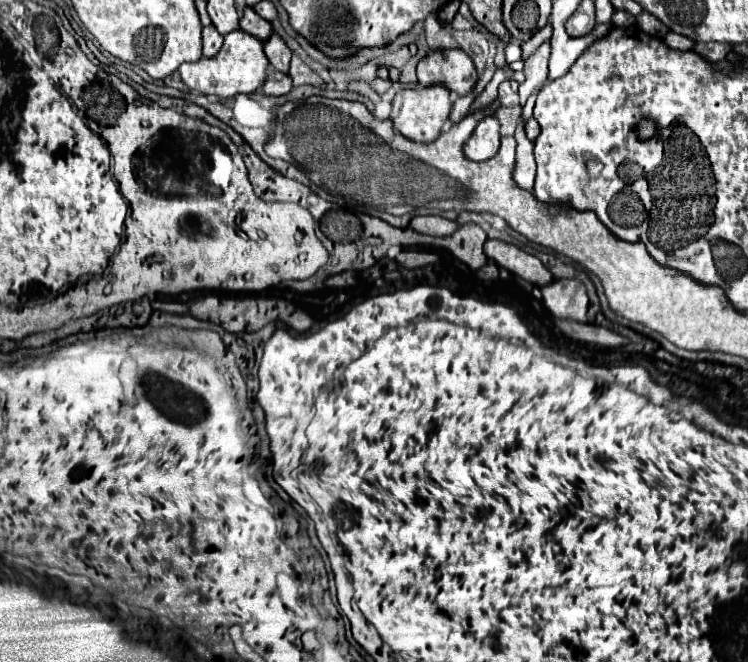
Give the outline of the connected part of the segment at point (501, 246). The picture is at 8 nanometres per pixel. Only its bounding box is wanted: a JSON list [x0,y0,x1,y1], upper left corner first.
[484,240,554,286]

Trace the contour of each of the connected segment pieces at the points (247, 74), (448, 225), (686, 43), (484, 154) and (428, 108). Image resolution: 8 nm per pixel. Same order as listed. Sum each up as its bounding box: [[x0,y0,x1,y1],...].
[[178,30,270,98],[410,215,456,236],[664,32,696,50],[464,114,500,162],[390,84,452,142]]

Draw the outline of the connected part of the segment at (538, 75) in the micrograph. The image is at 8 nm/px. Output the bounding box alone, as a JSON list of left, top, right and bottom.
[518,42,550,106]

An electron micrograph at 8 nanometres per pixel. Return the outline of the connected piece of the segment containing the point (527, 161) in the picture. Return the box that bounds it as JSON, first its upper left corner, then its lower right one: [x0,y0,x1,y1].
[514,120,536,190]

